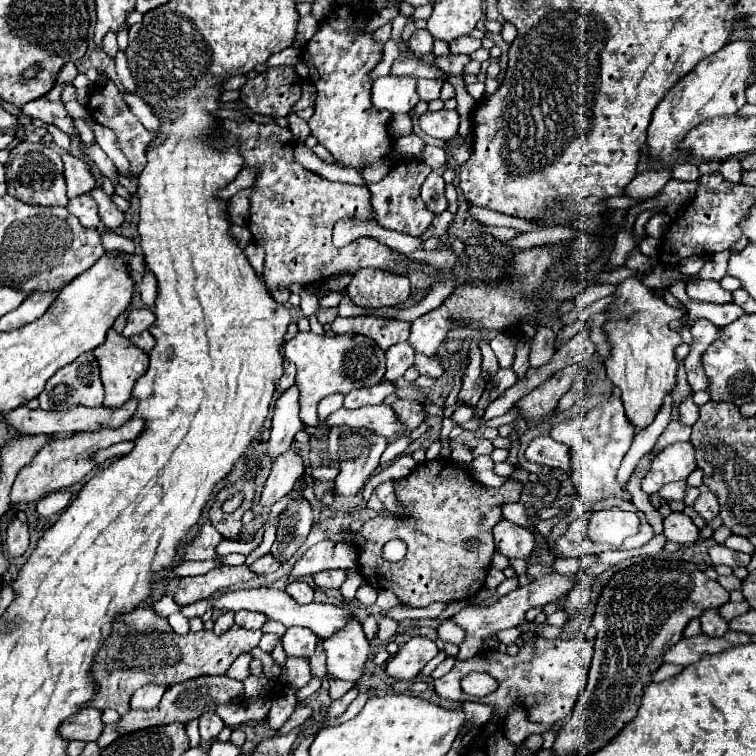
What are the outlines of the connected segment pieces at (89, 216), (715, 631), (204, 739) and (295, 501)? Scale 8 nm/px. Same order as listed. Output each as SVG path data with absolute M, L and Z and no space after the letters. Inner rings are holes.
M89 193L87 195L81 195L77 199L69 199L67 209L69 209L71 215L75 215L81 221L83 227L91 227L91 229L99 227L99 221L101 219L97 215L97 205L95 205L95 201L91 199Z
M709 609L701 615L701 629L705 635L711 635L711 637L721 637L729 631L727 621L721 617L719 609Z
M205 713L205 717L199 719L199 733L201 733L201 741L199 741L199 749L201 751L209 751L211 747L211 739L217 737L217 733L225 727L225 723L221 721L219 715L215 713Z
M299 477L295 483L297 495L291 497L287 507L281 513L279 525L277 525L277 539L271 547L271 553L285 563L289 557L295 555L295 551L303 545L307 539L311 525L313 525L313 511L309 501L303 497L303 489L309 485L305 477Z

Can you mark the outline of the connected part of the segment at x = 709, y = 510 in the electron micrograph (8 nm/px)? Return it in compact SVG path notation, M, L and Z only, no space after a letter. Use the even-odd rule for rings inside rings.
M701 493L693 505L693 509L707 521L711 521L713 517L719 515L719 503L717 503L717 497L713 493Z

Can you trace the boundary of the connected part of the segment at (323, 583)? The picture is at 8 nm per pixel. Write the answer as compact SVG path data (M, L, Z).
M335 569L335 571L321 571L321 573L315 573L313 579L315 579L315 585L321 587L321 589L339 589L345 579L347 579L349 571L345 569Z

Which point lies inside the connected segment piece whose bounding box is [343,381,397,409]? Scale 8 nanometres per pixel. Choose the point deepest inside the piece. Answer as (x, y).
(370, 395)

